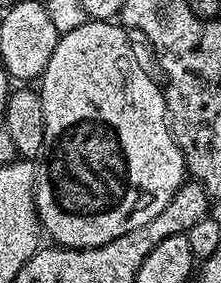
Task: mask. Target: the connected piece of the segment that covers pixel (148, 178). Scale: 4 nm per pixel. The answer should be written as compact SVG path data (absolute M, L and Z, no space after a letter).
M86 20L81 27L75 28L66 34L60 35L55 44L55 52L51 52L51 60L47 60L47 68L41 73L39 79L39 93L43 104L43 148L41 156L36 163L37 183L33 185L33 195L37 205L37 220L41 224L42 231L49 234L54 243L58 246L75 248L99 248L103 244L111 244L111 240L116 240L118 236L124 236L127 232L132 232L134 228L143 228L147 220L155 220L167 204L175 196L175 192L180 188L181 183L186 181L187 171L183 152L178 148L177 141L173 138L171 123L167 117L165 109L165 91L157 82L141 67L141 62L137 59L137 54L133 51L133 42L130 31L116 21L94 22Z

